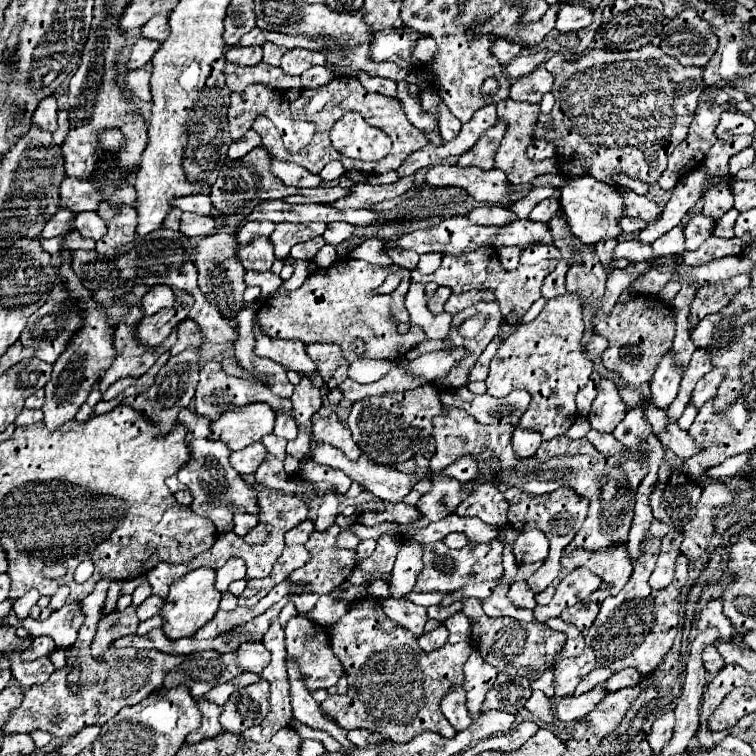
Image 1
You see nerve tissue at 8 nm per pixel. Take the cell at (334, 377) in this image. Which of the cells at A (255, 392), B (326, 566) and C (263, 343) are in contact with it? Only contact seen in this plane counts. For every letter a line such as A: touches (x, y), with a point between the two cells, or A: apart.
A: apart
B: apart
C: touches (310, 358)

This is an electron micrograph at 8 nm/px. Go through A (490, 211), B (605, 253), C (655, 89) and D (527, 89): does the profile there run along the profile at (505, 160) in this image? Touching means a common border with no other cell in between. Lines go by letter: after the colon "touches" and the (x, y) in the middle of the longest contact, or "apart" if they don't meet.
A: apart
B: apart
C: touches (533, 128)
D: touches (523, 101)

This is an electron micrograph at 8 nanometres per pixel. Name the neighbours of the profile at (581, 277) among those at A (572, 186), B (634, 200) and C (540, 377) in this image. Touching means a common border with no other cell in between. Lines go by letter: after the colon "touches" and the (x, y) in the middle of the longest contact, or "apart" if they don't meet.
A: touches (574, 234)
B: apart
C: touches (577, 295)

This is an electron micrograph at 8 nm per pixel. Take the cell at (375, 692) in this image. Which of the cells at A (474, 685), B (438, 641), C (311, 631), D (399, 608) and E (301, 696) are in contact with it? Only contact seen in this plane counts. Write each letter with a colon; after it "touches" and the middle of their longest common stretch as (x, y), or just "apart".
A: touches (464, 665)
B: touches (430, 651)
C: touches (338, 659)
D: touches (396, 621)
E: touches (332, 718)

